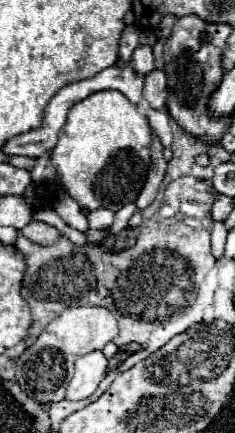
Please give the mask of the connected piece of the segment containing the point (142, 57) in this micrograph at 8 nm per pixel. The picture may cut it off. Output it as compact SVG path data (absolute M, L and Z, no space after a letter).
M137 45L133 51L133 65L139 69L139 73L149 73L155 69L153 65L153 51L149 45Z

